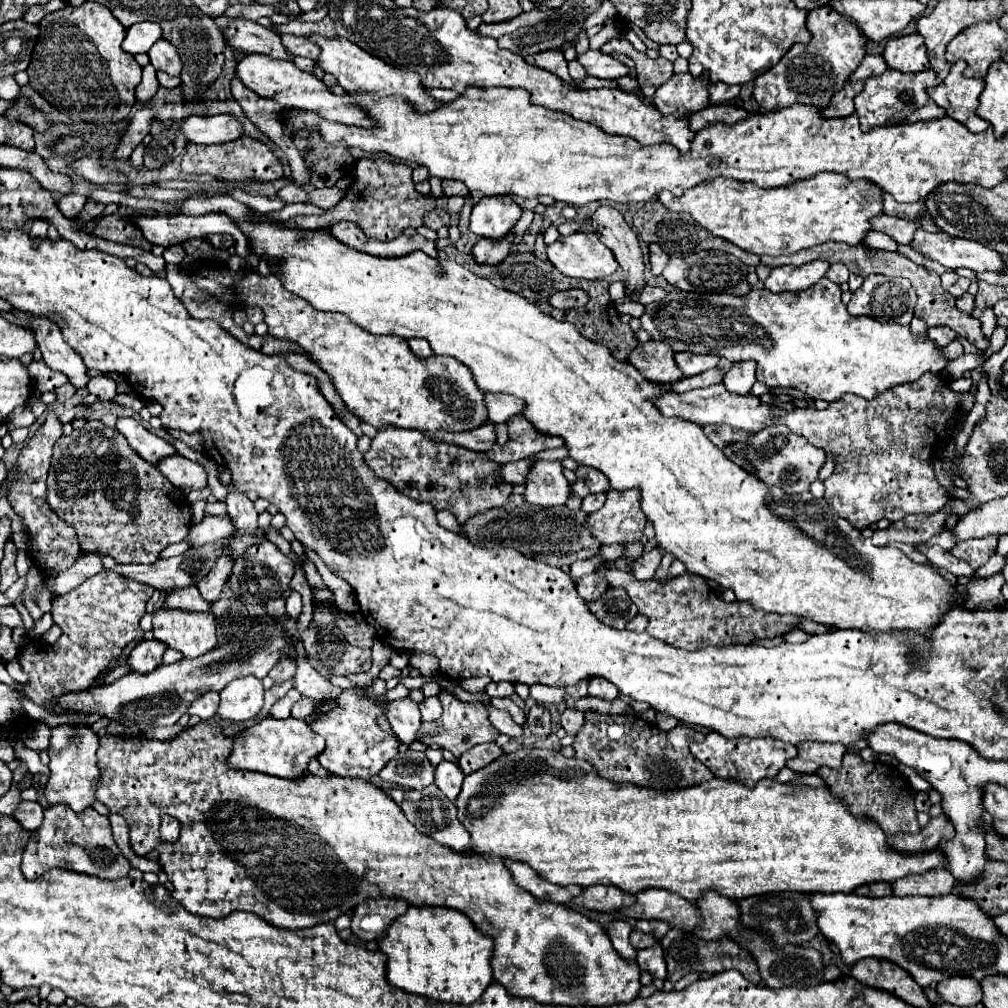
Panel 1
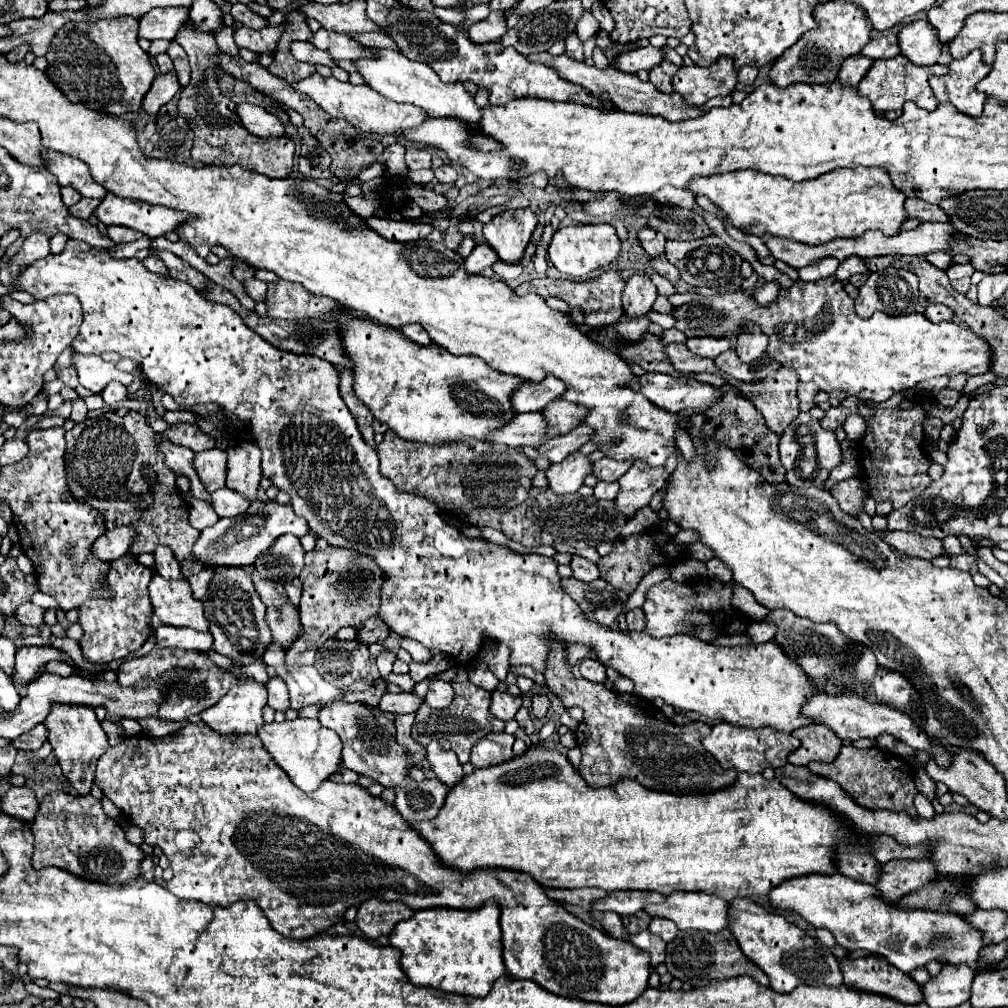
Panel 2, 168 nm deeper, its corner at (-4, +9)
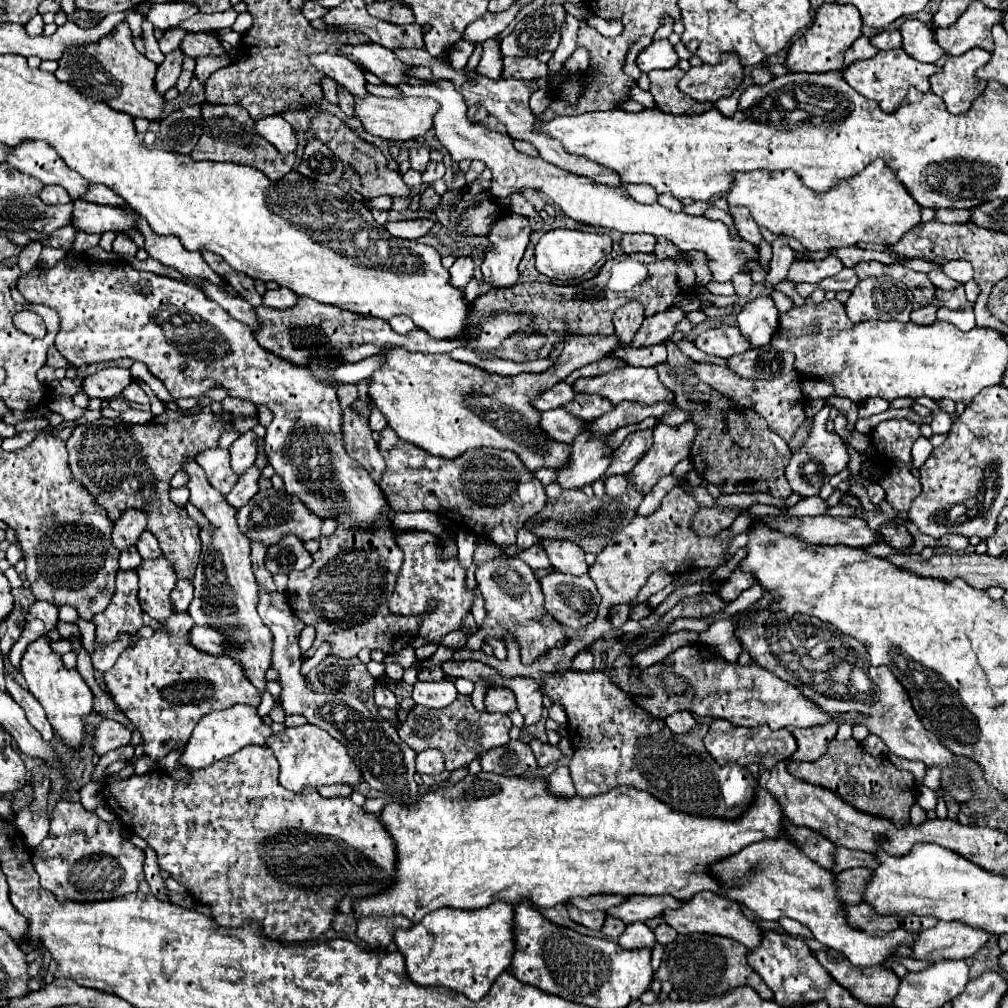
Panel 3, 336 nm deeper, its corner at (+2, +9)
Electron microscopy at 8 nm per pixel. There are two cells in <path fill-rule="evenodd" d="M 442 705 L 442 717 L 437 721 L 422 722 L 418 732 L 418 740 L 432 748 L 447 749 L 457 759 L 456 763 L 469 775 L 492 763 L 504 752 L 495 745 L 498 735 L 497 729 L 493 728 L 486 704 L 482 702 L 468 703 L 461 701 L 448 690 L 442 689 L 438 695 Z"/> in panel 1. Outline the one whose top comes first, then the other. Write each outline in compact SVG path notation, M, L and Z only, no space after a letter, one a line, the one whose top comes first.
M442 689L438 695L442 705L442 717L437 721L422 722L418 732L418 740L432 748L447 749L456 759L462 757L475 745L495 742L498 735L497 729L493 728L486 704L482 702L468 703L461 701L448 690Z
M494 742L483 743L465 751L462 757L457 759L456 763L459 764L459 768L461 768L461 771L466 776L489 765L489 763L492 763L494 759L497 759L503 753L503 750L495 745Z

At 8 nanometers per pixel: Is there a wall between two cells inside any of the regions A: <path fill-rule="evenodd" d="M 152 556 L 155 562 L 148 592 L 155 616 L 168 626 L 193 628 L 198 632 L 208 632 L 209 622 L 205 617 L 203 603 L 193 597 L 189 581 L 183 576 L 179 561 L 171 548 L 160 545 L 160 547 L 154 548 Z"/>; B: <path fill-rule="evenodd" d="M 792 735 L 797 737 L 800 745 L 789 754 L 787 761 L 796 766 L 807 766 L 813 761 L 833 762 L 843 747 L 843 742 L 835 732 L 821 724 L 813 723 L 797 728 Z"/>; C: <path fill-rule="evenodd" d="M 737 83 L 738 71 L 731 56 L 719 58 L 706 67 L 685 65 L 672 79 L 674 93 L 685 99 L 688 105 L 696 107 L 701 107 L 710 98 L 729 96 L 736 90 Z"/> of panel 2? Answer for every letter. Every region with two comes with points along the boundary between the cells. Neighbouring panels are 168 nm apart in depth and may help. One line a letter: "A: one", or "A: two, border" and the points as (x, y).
A: two, border (154, 571), (167, 579), (185, 579)
B: one
C: one

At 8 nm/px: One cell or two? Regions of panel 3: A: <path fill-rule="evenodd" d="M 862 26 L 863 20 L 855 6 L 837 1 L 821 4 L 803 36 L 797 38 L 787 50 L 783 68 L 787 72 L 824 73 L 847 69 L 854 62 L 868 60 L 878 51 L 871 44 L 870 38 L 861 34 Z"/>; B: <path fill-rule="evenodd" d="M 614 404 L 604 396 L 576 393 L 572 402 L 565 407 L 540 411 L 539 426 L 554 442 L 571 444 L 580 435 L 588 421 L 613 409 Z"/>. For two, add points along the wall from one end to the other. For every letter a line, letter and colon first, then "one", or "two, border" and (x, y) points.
A: two, border (861, 34), (844, 51), (844, 68)
B: two, border (564, 407), (572, 415), (587, 421)

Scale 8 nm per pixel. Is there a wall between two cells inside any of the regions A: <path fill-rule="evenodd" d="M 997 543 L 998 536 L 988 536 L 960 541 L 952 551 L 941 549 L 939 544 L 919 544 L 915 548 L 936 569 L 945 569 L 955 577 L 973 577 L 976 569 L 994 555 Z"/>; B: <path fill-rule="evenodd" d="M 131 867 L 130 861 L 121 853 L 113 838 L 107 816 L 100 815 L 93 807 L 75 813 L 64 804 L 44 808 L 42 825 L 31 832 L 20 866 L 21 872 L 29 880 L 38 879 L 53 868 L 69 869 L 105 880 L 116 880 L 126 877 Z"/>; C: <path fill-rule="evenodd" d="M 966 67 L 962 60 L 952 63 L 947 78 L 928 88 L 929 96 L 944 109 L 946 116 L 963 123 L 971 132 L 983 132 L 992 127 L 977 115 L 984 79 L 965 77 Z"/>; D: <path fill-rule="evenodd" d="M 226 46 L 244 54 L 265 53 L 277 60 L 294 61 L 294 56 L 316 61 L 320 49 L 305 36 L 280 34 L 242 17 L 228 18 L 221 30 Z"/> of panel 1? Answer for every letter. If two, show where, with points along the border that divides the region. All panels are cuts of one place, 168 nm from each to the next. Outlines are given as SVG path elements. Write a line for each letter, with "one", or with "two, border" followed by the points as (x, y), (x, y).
A: two, border (951, 551), (965, 560), (975, 570)
B: one
C: one
D: two, border (280, 34), (280, 43), (293, 56)

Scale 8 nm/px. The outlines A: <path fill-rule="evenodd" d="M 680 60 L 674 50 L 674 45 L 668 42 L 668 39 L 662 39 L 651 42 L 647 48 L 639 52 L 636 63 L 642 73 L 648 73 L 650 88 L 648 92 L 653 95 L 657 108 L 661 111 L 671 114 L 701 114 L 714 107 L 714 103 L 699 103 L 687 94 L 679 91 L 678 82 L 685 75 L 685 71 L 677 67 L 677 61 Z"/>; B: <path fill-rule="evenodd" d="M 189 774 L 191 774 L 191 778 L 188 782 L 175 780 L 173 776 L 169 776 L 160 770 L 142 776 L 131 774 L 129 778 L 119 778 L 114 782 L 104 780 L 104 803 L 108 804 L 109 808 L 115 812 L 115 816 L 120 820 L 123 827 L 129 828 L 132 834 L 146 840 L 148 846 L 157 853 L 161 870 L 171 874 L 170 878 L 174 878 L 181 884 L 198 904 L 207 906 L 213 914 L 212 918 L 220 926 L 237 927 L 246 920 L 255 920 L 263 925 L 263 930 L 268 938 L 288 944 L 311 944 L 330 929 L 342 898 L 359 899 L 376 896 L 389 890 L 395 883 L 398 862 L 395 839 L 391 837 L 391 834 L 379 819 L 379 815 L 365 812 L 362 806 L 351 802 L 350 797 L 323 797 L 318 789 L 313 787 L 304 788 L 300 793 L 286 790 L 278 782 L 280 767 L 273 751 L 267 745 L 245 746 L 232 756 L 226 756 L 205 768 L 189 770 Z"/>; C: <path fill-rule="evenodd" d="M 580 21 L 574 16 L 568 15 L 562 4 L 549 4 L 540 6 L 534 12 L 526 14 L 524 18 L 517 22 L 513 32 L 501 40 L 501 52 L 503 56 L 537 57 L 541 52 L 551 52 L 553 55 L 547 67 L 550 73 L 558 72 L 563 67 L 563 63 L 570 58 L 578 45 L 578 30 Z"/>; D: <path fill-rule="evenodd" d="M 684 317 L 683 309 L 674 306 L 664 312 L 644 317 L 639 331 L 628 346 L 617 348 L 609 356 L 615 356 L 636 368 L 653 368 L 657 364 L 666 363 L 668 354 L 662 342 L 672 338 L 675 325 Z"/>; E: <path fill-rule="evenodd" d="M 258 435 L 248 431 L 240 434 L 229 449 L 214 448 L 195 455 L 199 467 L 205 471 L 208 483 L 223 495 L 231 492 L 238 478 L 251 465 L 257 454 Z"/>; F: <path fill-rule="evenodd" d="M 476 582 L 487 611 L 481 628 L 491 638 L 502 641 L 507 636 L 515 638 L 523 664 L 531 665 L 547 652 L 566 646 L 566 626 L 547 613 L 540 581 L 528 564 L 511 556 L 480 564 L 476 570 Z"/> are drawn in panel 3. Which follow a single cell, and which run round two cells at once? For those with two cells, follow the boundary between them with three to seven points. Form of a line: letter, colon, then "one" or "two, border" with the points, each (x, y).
A: two, border (675, 65), (667, 68), (651, 69), (647, 72)
B: one
C: two, border (567, 14), (559, 30), (559, 41), (551, 52)
D: two, border (661, 343), (653, 343), (644, 347), (628, 346)
E: two, border (228, 449), (230, 467), (239, 477)
F: one

